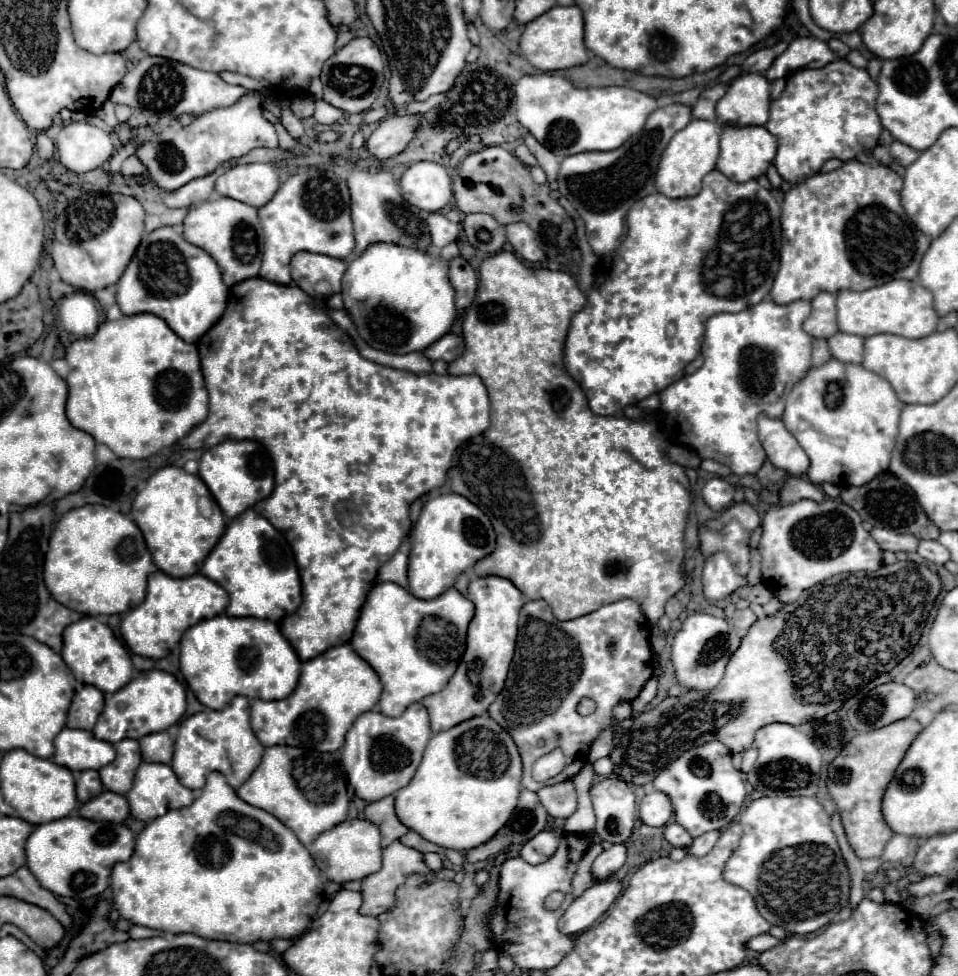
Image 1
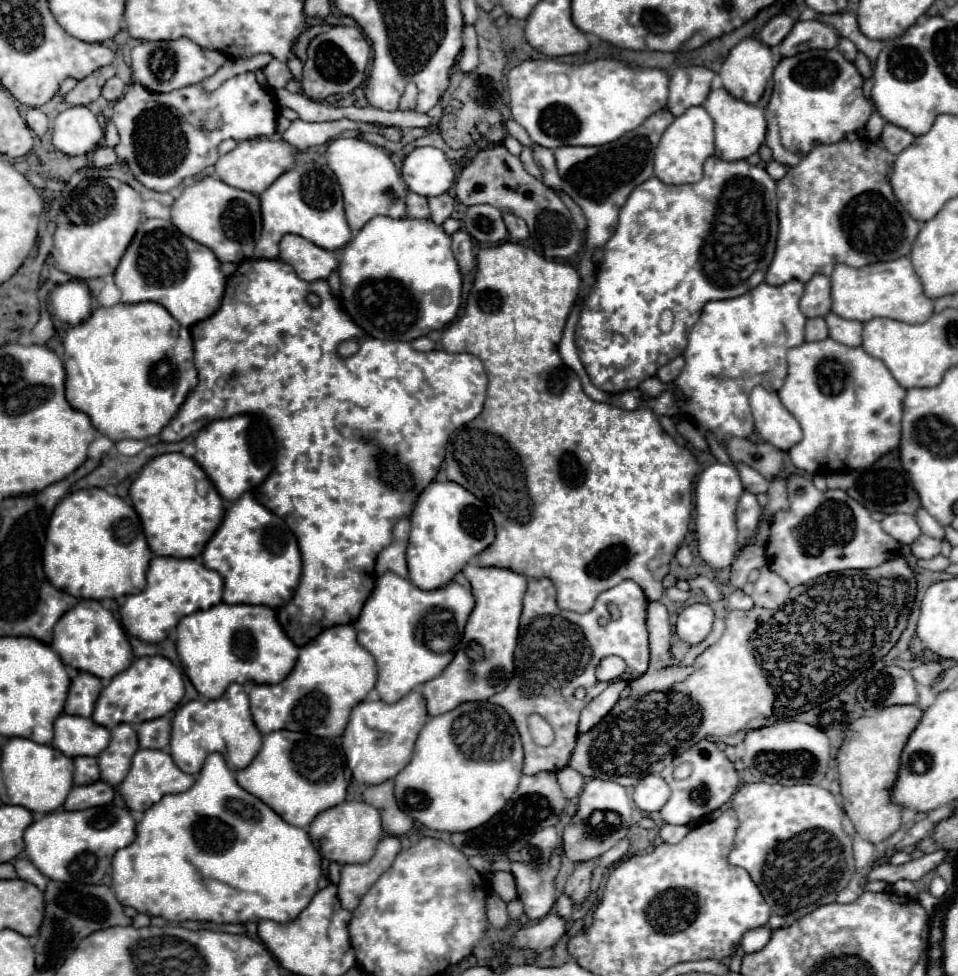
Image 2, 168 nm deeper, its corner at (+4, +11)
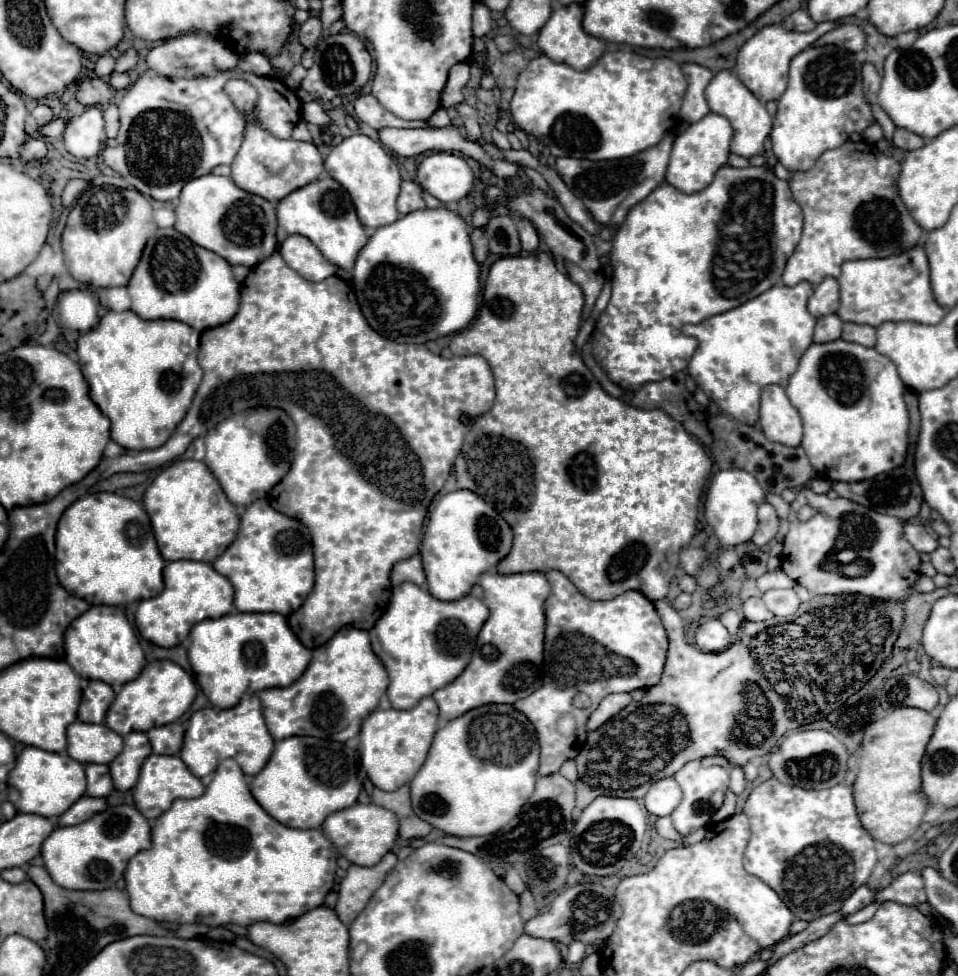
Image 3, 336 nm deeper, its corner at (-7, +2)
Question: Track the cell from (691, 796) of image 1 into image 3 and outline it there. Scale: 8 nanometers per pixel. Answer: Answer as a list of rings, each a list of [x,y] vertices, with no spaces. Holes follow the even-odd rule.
[[[694,760],[694,762],[688,762],[682,770],[678,770],[674,774],[674,778],[676,778],[676,782],[680,784],[680,788],[684,792],[684,798],[682,798],[680,806],[672,812],[672,822],[674,822],[674,828],[680,834],[686,836],[686,834],[694,832],[696,828],[708,824],[712,814],[722,806],[724,796],[726,796],[726,792],[730,788],[730,774],[722,766],[704,768],[700,760]]]

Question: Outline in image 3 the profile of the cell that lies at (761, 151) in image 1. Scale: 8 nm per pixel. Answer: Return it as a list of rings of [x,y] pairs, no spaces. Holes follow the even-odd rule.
[[[722,70],[714,76],[714,80],[706,86],[706,100],[708,100],[710,110],[714,114],[720,114],[726,120],[730,120],[730,124],[734,128],[734,138],[732,138],[732,146],[730,146],[732,154],[742,156],[742,158],[752,158],[752,156],[758,156],[764,152],[764,140],[772,132],[772,116],[758,102],[758,98],[730,70]]]

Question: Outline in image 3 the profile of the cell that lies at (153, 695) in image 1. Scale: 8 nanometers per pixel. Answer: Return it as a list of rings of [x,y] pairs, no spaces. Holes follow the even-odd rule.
[[[154,660],[142,670],[142,674],[136,680],[122,686],[114,704],[110,704],[108,708],[106,726],[124,736],[132,730],[146,732],[154,726],[170,724],[178,720],[192,706],[194,696],[196,696],[196,684],[190,674],[186,674],[176,662]]]

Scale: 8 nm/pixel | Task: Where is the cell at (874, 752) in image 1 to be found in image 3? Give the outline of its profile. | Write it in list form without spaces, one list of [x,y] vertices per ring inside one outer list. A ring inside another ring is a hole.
[[[896,708],[870,724],[860,744],[854,804],[868,834],[884,844],[900,844],[918,830],[928,800],[920,792],[920,760],[934,732],[934,716],[918,708]]]

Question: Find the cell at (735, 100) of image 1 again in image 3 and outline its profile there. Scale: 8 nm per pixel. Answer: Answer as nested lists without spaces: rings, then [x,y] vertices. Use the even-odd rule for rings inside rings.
[[[820,22],[812,32],[800,34],[800,32],[786,32],[780,24],[772,24],[762,28],[758,34],[754,34],[738,52],[738,60],[736,60],[736,74],[740,78],[740,82],[762,102],[770,102],[770,100],[778,100],[780,94],[786,90],[786,80],[788,80],[788,66],[790,60],[806,50],[812,42],[816,42],[822,34],[834,30],[838,26],[838,22]]]

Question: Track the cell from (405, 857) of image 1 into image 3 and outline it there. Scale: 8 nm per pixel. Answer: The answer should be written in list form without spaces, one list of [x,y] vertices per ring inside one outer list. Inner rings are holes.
[[[388,852],[376,866],[362,868],[362,866],[350,866],[346,870],[346,876],[340,882],[340,898],[336,904],[336,912],[344,924],[352,924],[356,916],[366,908],[374,892],[382,886],[388,872],[398,862],[398,856],[394,852]]]

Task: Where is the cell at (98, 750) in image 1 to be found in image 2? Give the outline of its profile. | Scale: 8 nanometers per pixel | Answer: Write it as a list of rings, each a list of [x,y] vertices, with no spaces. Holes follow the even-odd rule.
[[[59,715],[55,719],[55,737],[53,747],[65,753],[67,757],[89,755],[97,757],[109,743],[109,729],[99,727],[91,719],[77,715]]]

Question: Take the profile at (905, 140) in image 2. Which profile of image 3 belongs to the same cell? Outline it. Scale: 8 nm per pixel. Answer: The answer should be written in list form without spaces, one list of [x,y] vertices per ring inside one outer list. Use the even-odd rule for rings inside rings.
[[[898,128],[898,130],[894,132],[892,144],[894,144],[894,148],[900,148],[900,150],[904,150],[904,152],[912,152],[912,150],[922,148],[926,142],[924,142],[924,138],[920,138],[918,134],[912,134],[912,132],[904,130],[904,128]]]

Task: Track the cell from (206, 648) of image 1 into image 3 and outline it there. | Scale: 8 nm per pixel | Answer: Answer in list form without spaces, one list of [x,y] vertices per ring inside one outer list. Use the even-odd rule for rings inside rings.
[[[232,612],[194,624],[190,632],[188,660],[196,682],[216,708],[232,708],[246,690],[290,686],[310,662],[312,652],[302,646],[288,626],[286,616]]]

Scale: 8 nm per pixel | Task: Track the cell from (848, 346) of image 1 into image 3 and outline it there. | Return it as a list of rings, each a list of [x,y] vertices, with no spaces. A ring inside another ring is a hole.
[[[846,322],[846,324],[844,324],[844,330],[842,330],[842,340],[846,340],[846,342],[856,342],[856,344],[862,344],[862,346],[876,349],[878,332],[876,332],[876,328],[870,328],[870,326],[848,324],[848,322]]]

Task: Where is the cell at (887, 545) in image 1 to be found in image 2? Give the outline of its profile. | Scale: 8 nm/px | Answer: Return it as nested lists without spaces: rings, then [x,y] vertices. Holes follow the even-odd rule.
[[[901,513],[887,515],[881,521],[881,527],[891,537],[895,537],[899,543],[905,543],[905,545],[911,545],[921,535],[921,529],[919,529],[919,525],[917,525],[913,515],[901,515]]]

